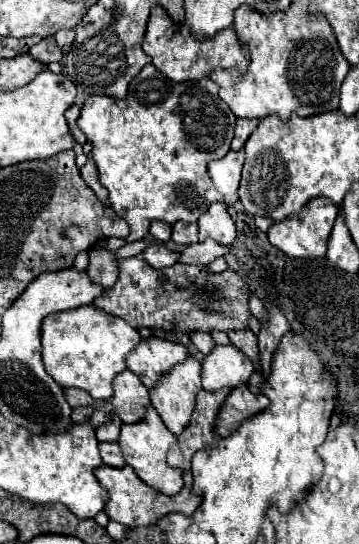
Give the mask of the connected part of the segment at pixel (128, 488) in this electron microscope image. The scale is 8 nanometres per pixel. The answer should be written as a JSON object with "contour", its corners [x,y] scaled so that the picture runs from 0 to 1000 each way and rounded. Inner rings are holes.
{"contour":[[[279,855],[262,866],[273,888],[301,903],[306,921],[295,925],[295,943],[312,958],[340,961],[345,969],[379,969],[379,965],[429,965],[435,958],[446,958],[451,950],[462,950],[468,943],[501,939],[518,947],[535,947],[552,928],[557,928],[557,914],[546,906],[535,906],[529,895],[513,895],[501,906],[490,906],[485,914],[468,914],[457,906],[429,903],[418,892],[407,892],[401,884],[384,881],[384,873],[373,869],[368,858],[301,858],[301,855]]]}

